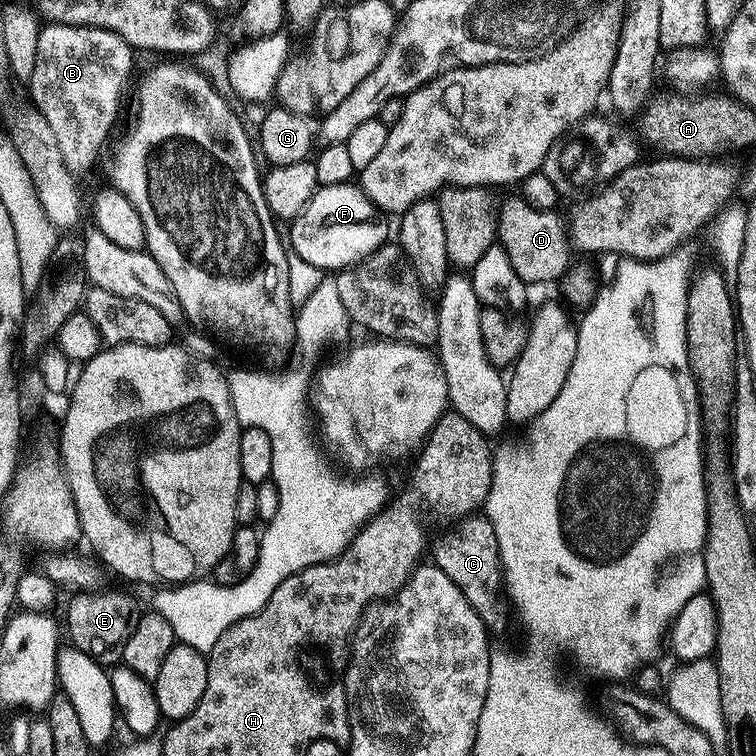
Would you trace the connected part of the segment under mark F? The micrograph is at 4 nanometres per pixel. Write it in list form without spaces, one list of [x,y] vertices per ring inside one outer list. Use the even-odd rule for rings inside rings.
[[[355,183],[317,187],[302,214],[291,221],[291,251],[316,268],[350,268],[367,258],[374,250],[378,250],[389,239],[387,226],[376,216],[380,217],[377,208]]]

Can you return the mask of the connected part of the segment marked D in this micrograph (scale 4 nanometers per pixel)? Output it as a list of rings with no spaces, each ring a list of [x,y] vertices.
[[[522,198],[508,200],[499,207],[498,242],[506,250],[510,266],[514,266],[514,274],[518,274],[526,285],[548,284],[551,280],[559,282],[573,263],[574,245],[570,239],[570,228],[558,213],[556,210],[539,212]]]

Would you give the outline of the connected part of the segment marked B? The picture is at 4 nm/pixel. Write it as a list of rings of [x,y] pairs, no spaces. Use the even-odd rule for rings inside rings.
[[[49,23],[41,27],[38,62],[30,81],[30,100],[58,138],[66,166],[81,174],[95,162],[100,147],[116,124],[120,99],[132,72],[134,50],[118,34],[105,28]]]

